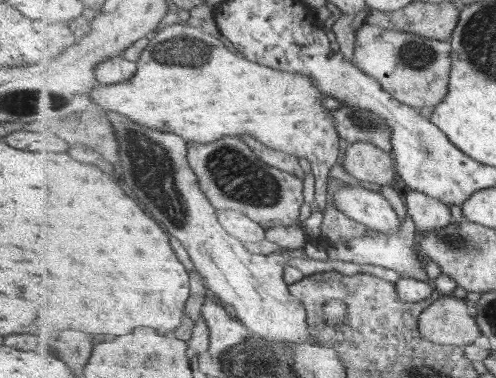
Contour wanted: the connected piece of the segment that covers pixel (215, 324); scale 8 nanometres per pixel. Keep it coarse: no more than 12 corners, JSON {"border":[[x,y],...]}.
{"border":[[205,301],[201,317],[210,329],[213,358],[237,343],[254,339],[222,304]]}

